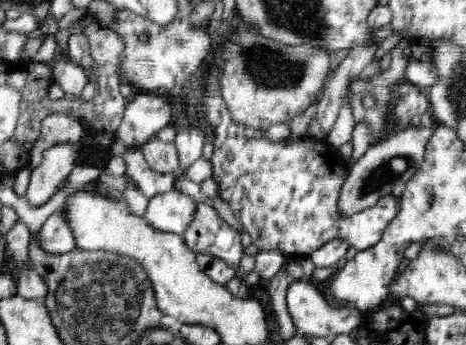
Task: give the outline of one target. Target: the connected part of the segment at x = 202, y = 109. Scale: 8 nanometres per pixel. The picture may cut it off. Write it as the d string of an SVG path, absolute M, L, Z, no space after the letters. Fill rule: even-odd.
M212 60L201 76L197 90L201 94L201 102L197 106L197 114L193 124L213 126L215 134L212 141L211 165L213 180L219 185L219 196L229 205L234 217L249 233L259 251L281 251L288 257L309 256L320 246L334 238L345 239L355 250L367 250L381 240L387 225L400 211L400 199L392 194L381 196L375 206L359 210L351 216L340 216L338 212L338 194L344 180L349 176L349 168L339 149L325 142L307 137L289 136L281 142L273 142L265 137L264 129L245 127L231 119L227 103L221 97L220 67Z

